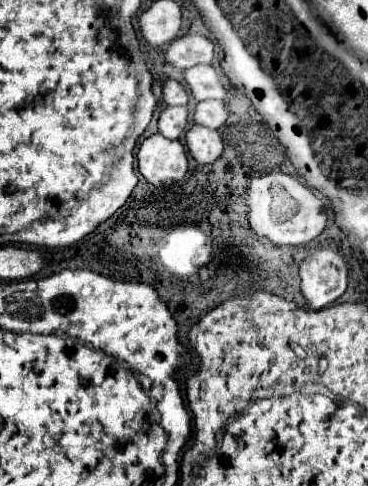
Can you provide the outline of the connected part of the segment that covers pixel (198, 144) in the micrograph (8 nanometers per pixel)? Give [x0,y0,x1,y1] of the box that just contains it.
[185,125,223,165]

